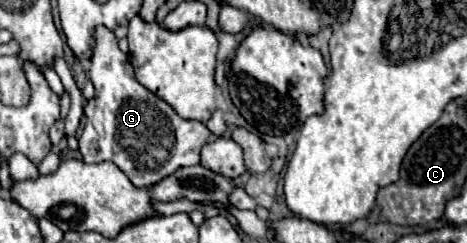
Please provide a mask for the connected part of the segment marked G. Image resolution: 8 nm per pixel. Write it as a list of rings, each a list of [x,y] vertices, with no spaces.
[[[97,28],[97,44],[91,56],[89,78],[95,86],[95,98],[87,102],[85,128],[79,136],[79,152],[83,152],[85,164],[113,162],[137,188],[151,188],[159,180],[171,176],[183,166],[199,164],[199,150],[203,144],[213,142],[213,136],[205,124],[197,120],[183,120],[177,112],[145,86],[135,80],[135,70],[129,64],[127,54],[117,48],[113,32]]]

